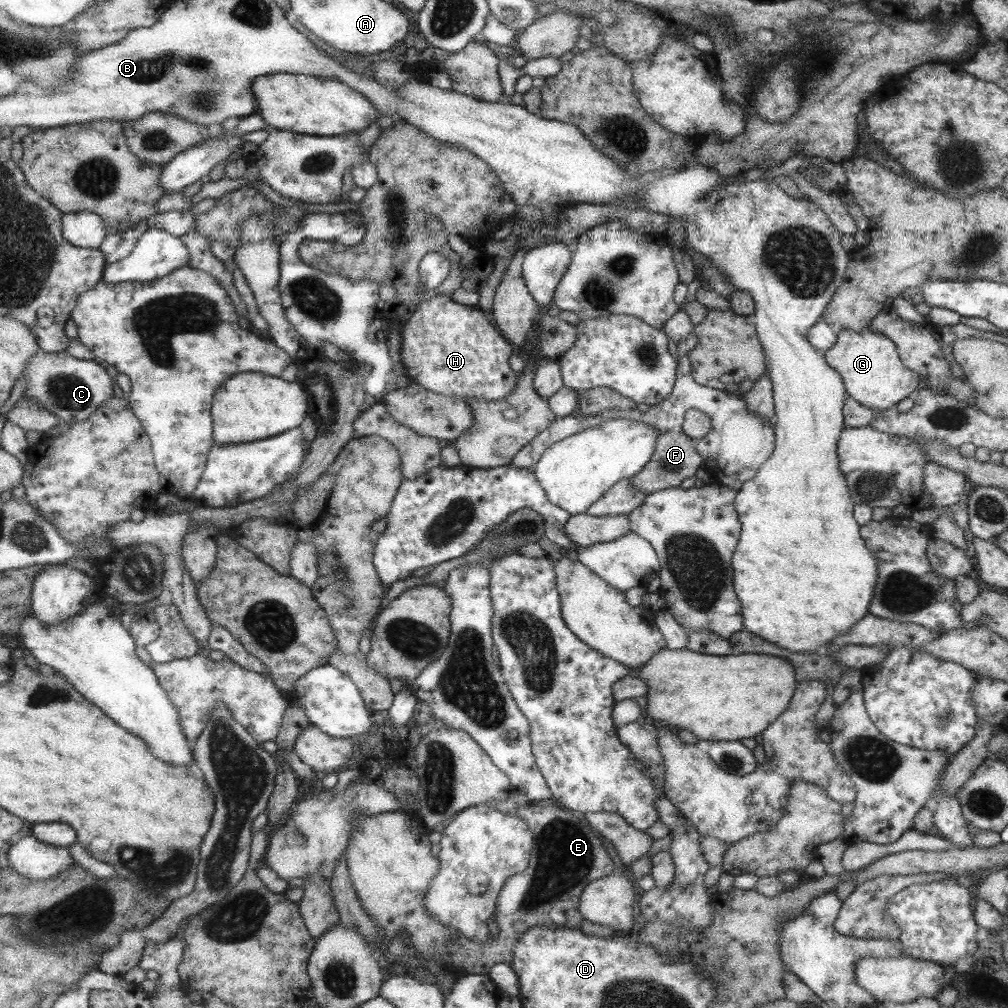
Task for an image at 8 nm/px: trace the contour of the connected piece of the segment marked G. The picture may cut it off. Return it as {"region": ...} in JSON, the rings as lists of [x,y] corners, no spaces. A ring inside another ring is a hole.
{"region":[[[868,327],[861,332],[841,329],[836,334],[835,343],[822,354],[825,363],[840,375],[848,397],[871,411],[887,410],[891,404],[897,404],[903,398],[911,396],[913,388],[917,386],[919,377],[900,361],[896,344],[891,339],[885,338],[883,334],[875,334]]]}

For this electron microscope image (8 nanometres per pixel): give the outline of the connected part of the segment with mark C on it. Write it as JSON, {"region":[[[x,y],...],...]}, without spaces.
{"region":[[[41,351],[35,358],[29,360],[29,366],[25,366],[21,378],[25,379],[27,388],[24,388],[19,405],[27,404],[35,411],[36,408],[49,411],[65,424],[88,420],[113,396],[113,380],[103,366],[99,366],[93,360],[73,358],[66,351],[55,353]]]}

